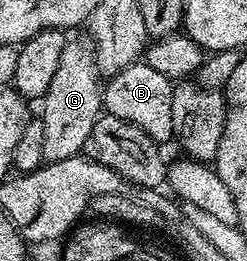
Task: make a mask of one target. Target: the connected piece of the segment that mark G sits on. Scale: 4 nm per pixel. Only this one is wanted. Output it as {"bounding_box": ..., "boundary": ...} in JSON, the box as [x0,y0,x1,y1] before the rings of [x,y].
{"bounding_box":[42,37,102,162],"boundary":[[[69,37],[62,48],[62,60],[58,60],[58,69],[50,88],[46,88],[42,99],[42,128],[46,132],[46,141],[42,147],[45,162],[57,162],[75,158],[90,136],[96,119],[102,114],[102,75],[98,69],[96,51],[87,37]]]}

